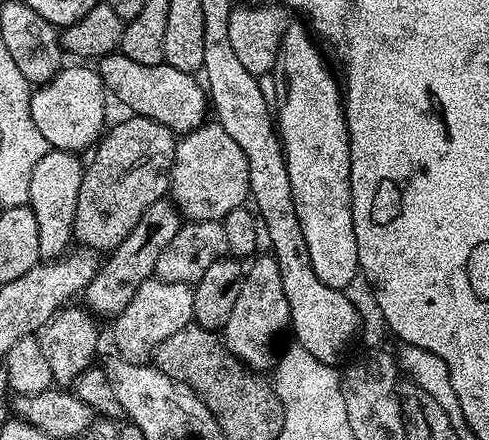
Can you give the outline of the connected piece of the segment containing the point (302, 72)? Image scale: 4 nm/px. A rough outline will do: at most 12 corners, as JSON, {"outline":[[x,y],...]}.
{"outline":[[305,24],[276,128],[316,279],[359,276],[344,93]]}

